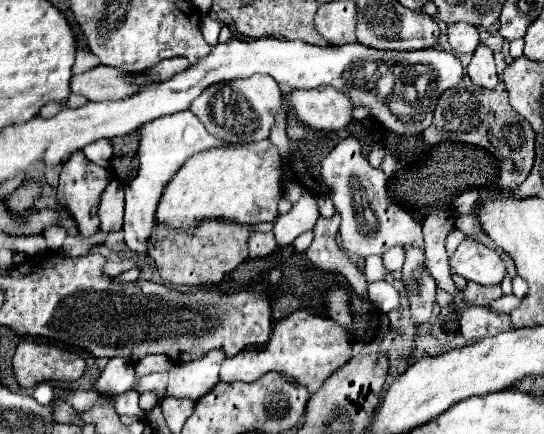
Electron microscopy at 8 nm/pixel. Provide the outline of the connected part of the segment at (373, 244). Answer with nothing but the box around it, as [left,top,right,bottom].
[321,138,423,258]

